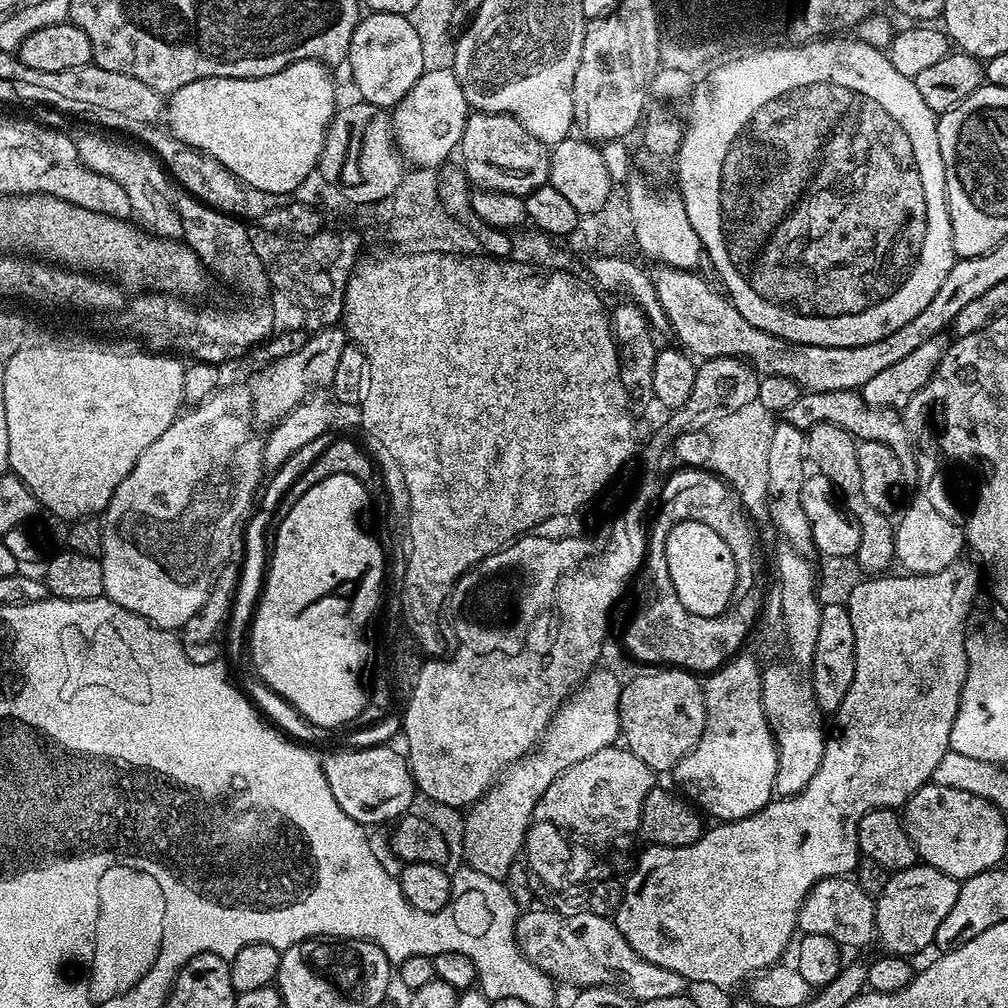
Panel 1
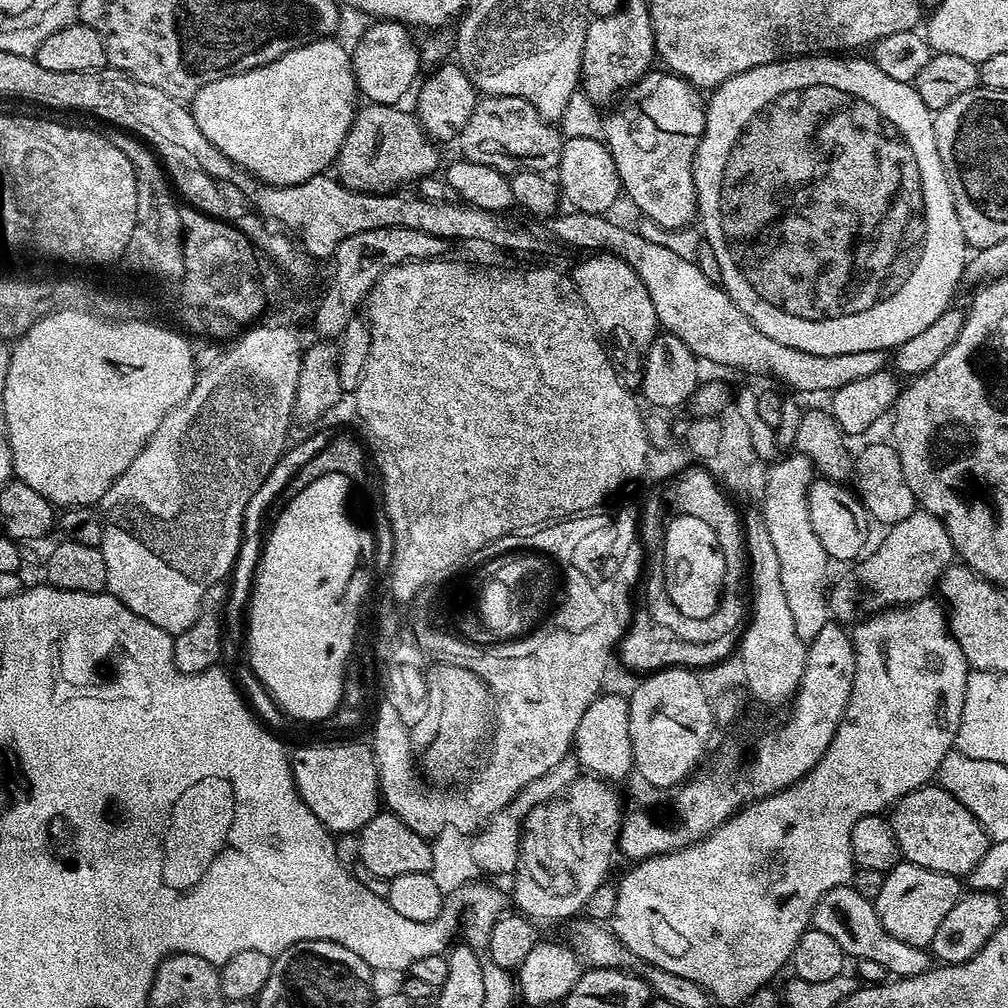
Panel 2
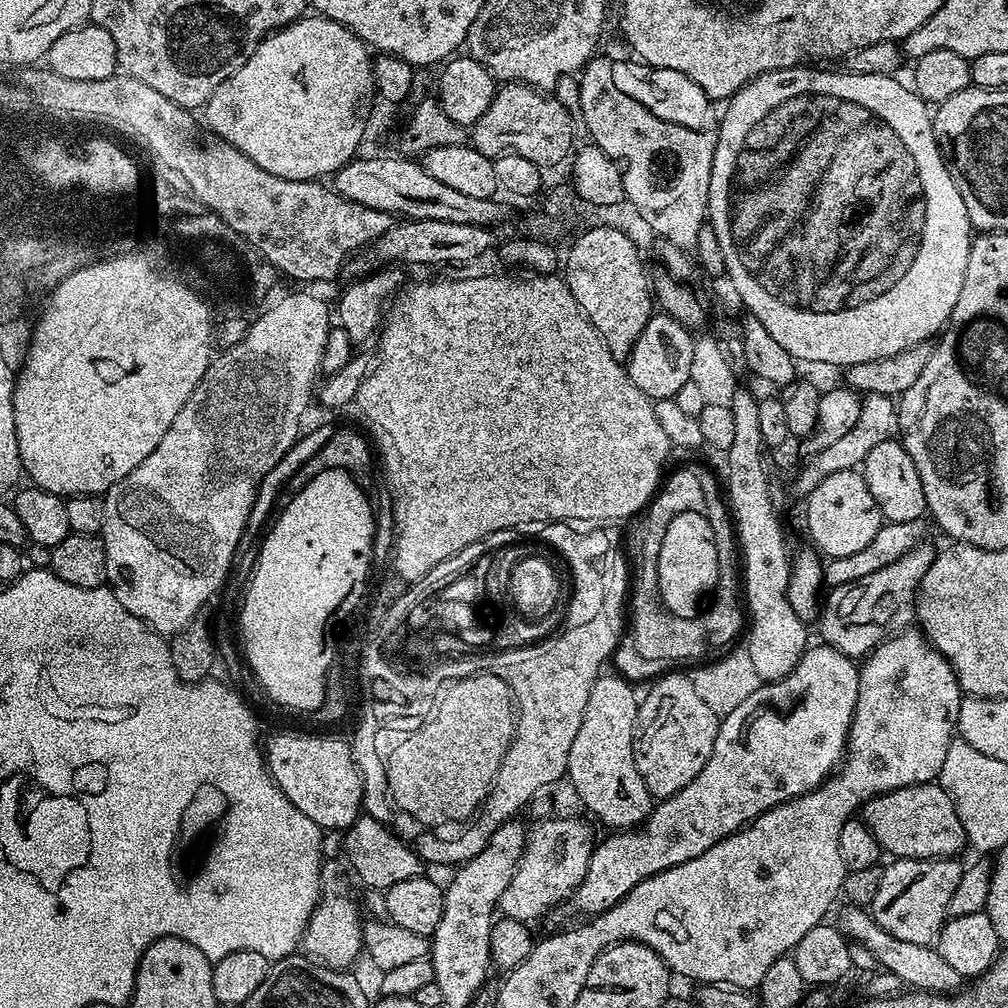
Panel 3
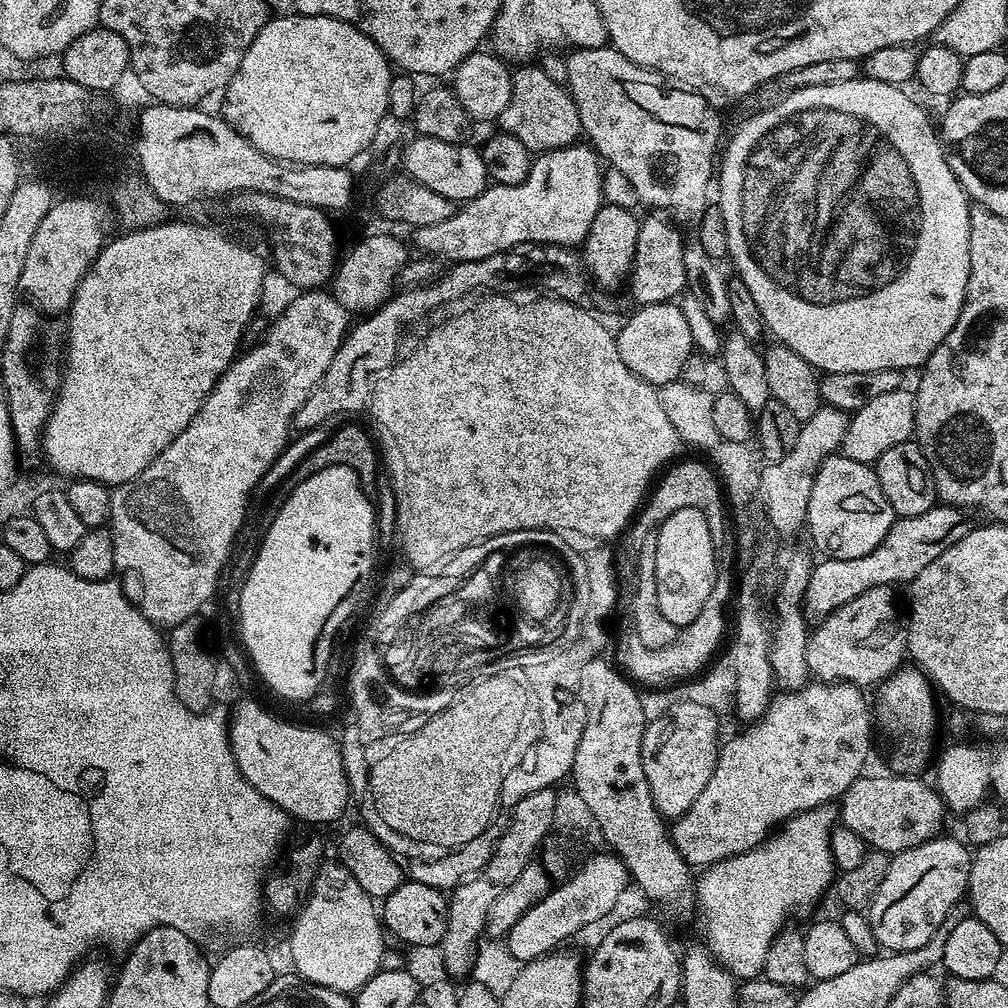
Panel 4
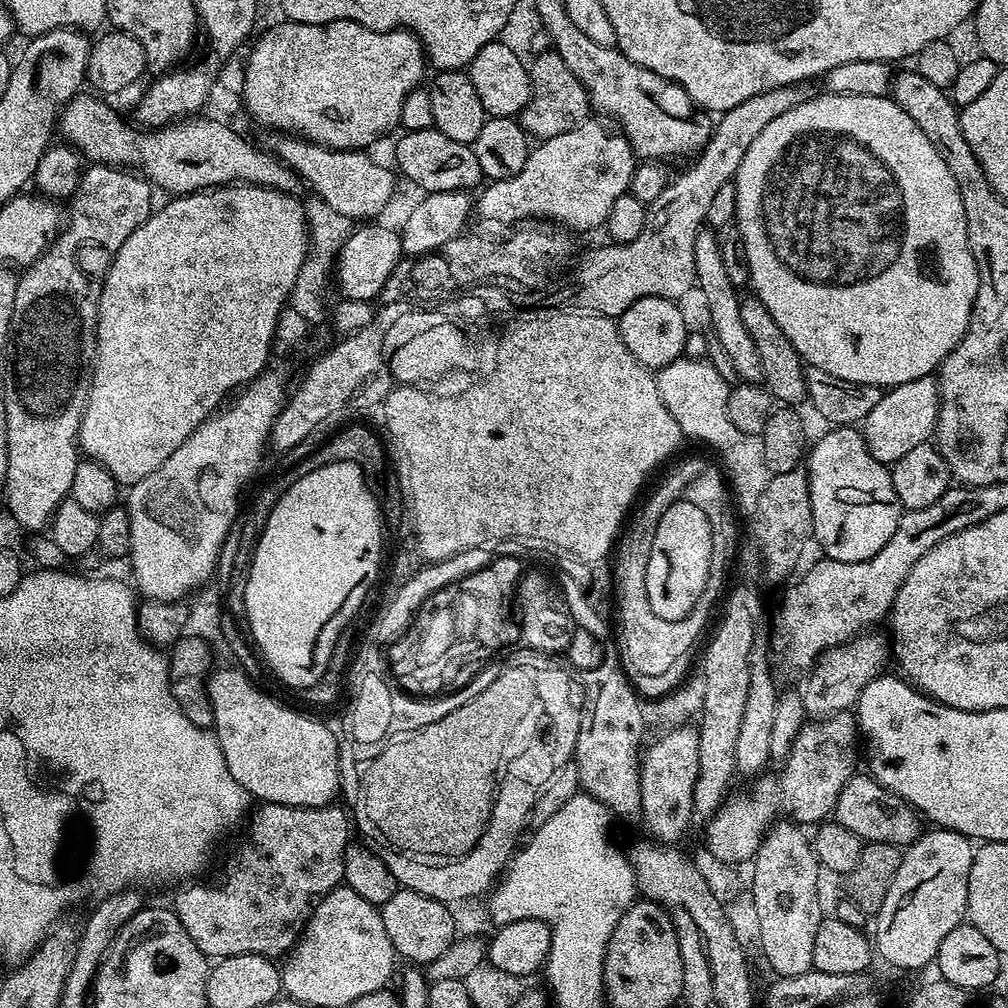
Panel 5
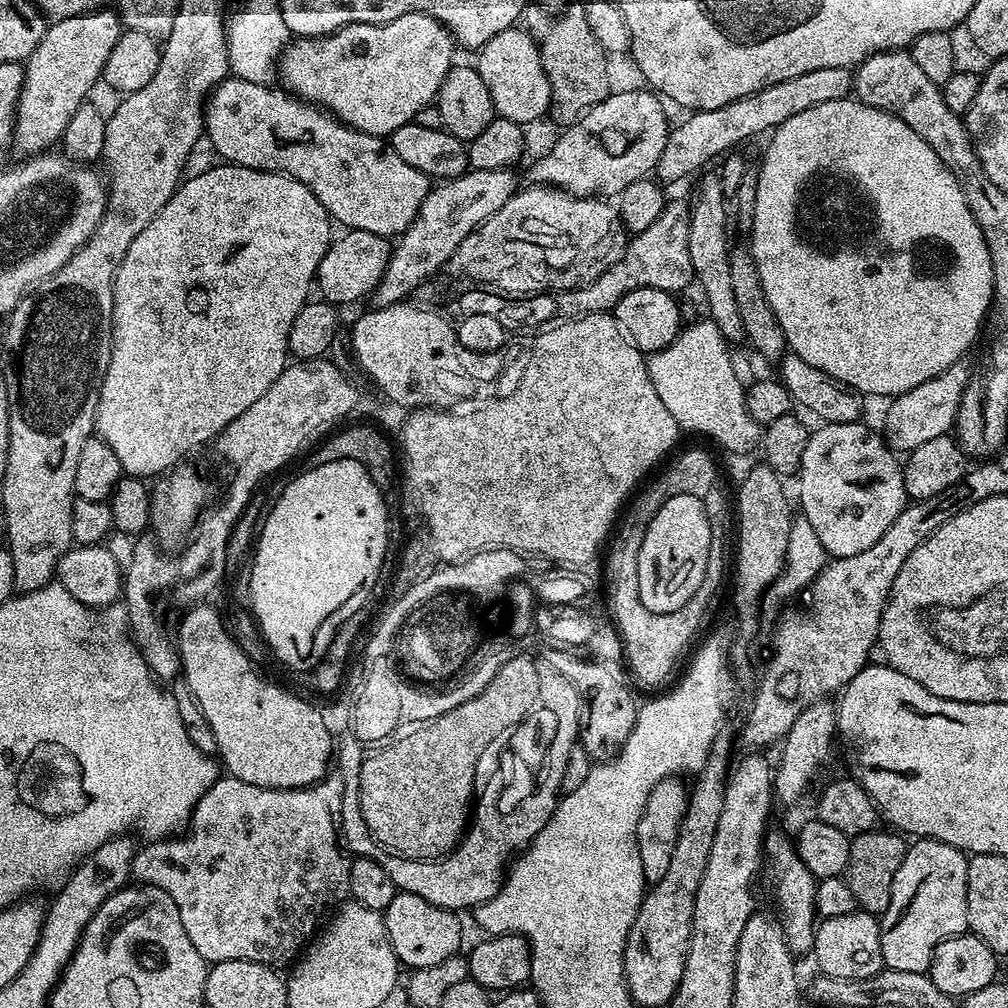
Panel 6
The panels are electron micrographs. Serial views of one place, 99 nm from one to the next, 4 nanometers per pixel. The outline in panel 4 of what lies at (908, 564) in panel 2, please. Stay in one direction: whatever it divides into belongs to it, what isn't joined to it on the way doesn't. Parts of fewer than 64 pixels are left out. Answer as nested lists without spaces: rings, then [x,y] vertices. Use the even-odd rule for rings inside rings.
[[[891,587],[871,588],[858,598],[838,606],[829,616],[823,617],[820,624],[811,629],[806,646],[806,659],[809,674],[820,682],[839,682],[842,684],[879,685],[888,679],[897,668],[905,663],[908,650],[908,630],[902,619],[902,608],[896,605],[896,596]]]

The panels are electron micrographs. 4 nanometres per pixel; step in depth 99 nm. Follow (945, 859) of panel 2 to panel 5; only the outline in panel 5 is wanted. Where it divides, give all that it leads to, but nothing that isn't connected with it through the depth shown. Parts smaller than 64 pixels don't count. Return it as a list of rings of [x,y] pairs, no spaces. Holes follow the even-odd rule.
[[[853,774],[842,786],[842,794],[838,794],[838,802],[834,809],[835,823],[846,826],[846,830],[854,830],[861,841],[869,844],[895,844],[907,846],[919,840],[922,835],[922,817],[915,808],[911,808],[905,800],[898,798],[870,774]]]

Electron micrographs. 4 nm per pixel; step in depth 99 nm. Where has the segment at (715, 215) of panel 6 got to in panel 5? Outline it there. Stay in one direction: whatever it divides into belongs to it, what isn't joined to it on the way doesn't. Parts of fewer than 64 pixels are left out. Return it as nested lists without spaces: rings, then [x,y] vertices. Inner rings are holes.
[[[702,230],[698,238],[694,238],[694,266],[696,267],[696,288],[704,295],[704,308],[708,311],[709,322],[712,323],[711,335],[722,344],[727,357],[734,362],[739,379],[749,384],[760,384],[764,378],[762,358],[758,355],[758,346],[754,346],[750,333],[742,322],[741,293],[732,286],[730,277],[726,274],[723,250],[717,233]]]

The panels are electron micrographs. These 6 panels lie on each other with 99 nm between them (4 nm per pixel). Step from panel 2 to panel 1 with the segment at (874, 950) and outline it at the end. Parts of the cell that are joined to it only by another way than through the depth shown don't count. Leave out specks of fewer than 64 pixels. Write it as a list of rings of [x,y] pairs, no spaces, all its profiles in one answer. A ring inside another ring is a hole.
[[[848,876],[822,878],[806,894],[796,919],[796,927],[803,934],[826,934],[826,938],[834,938],[834,942],[838,942],[845,949],[864,948],[871,940],[873,943],[876,936],[876,905],[873,897],[868,896],[866,890],[856,884],[855,879]]]

